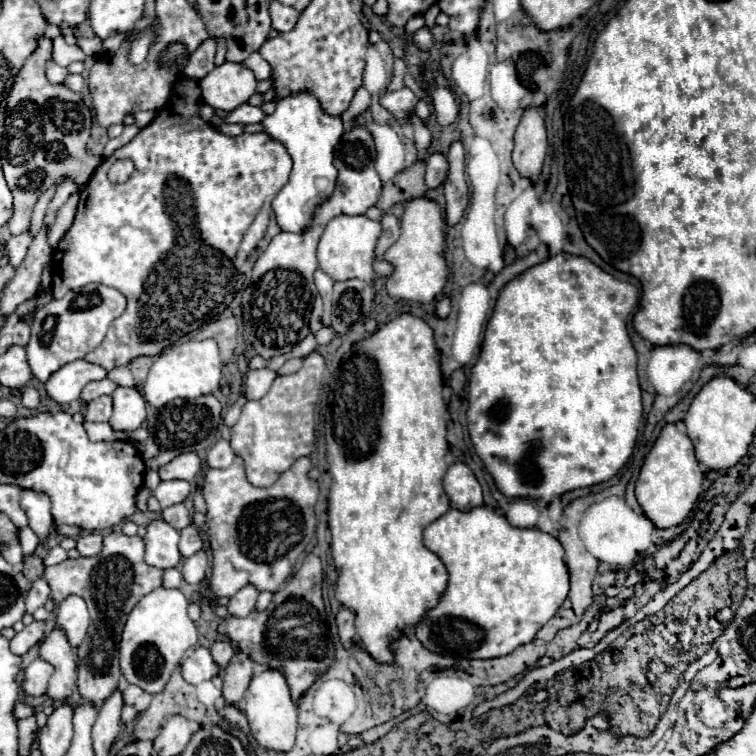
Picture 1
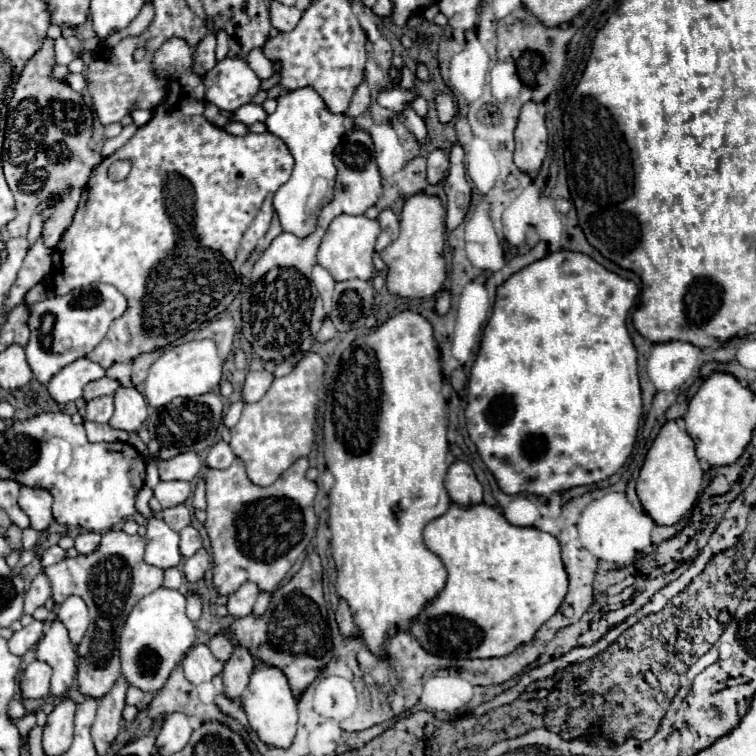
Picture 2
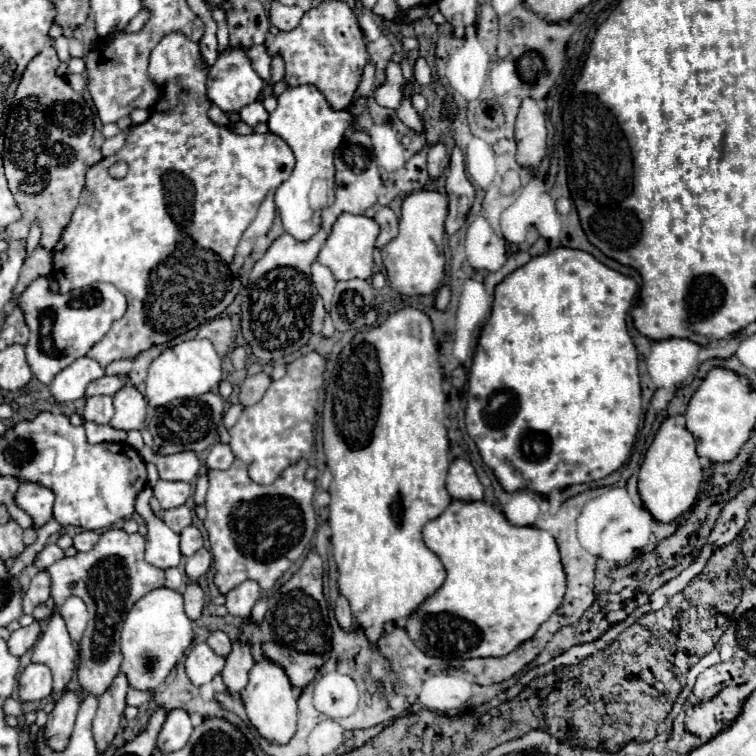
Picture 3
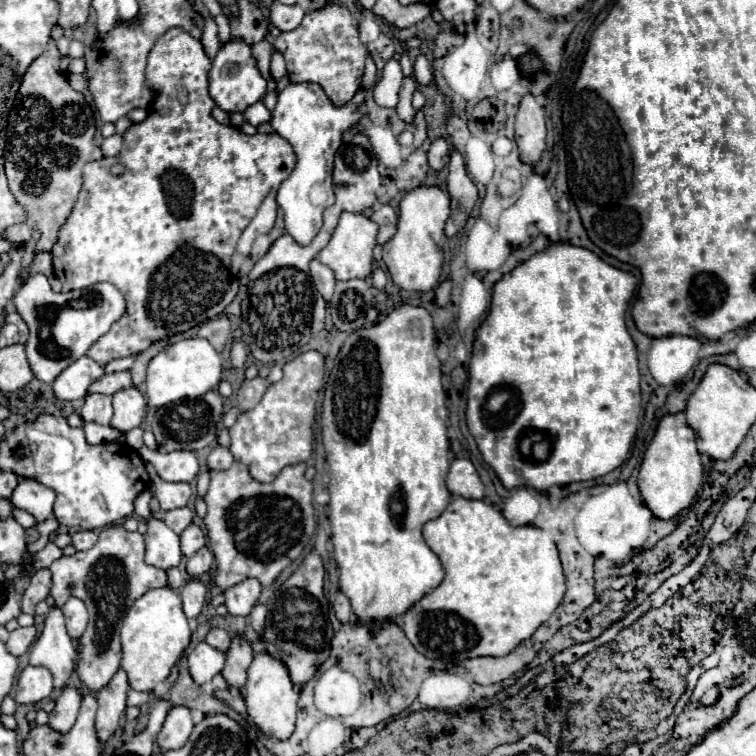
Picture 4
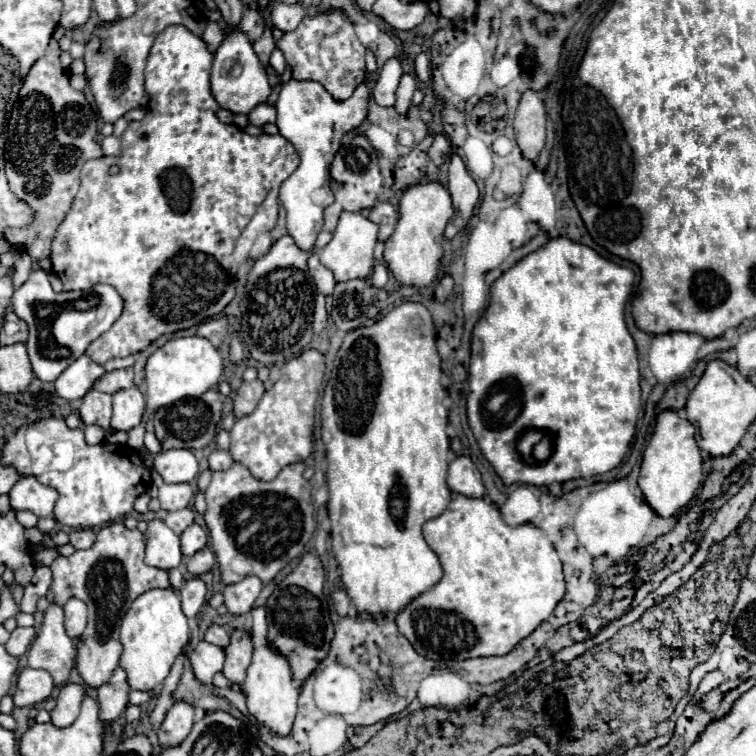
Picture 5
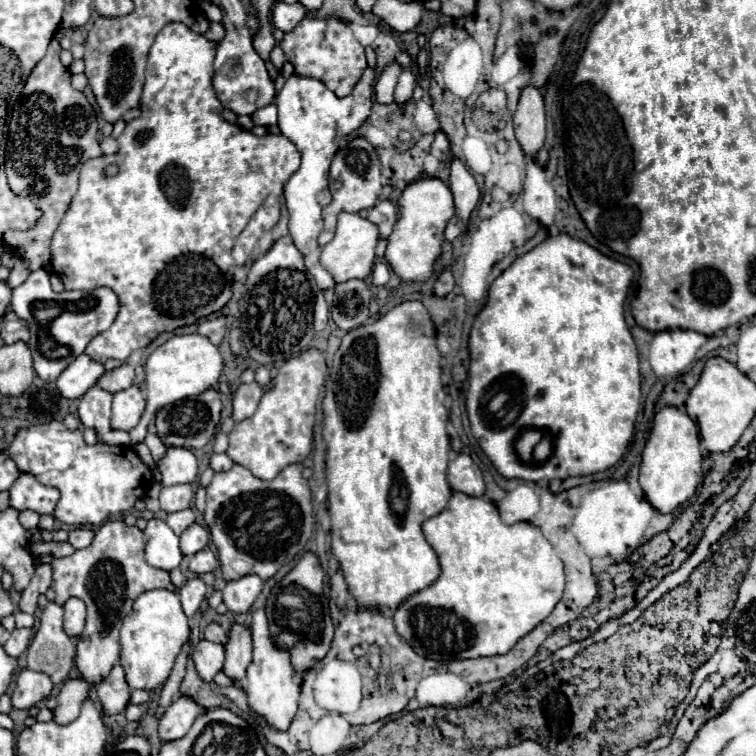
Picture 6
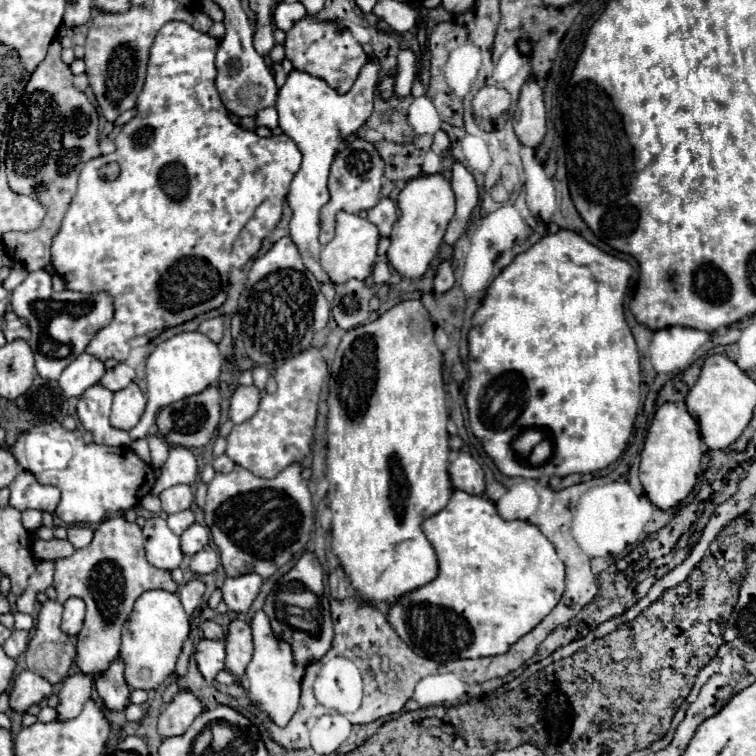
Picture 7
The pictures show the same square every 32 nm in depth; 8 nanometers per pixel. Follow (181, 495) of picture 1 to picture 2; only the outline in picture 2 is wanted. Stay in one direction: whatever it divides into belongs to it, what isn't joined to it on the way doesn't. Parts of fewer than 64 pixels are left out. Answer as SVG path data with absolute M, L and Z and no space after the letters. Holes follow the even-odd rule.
M182 480L160 482L154 490L154 496L162 504L162 508L178 506L178 504L184 504L184 500L190 496L190 484L182 482Z

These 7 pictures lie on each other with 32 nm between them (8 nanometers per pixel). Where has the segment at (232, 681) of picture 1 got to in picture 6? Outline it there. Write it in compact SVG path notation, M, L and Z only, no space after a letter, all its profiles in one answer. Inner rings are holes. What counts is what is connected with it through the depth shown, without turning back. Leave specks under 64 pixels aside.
M234 624L230 630L230 640L226 644L226 662L224 674L234 682L240 682L246 676L246 668L252 662L252 634L246 626Z

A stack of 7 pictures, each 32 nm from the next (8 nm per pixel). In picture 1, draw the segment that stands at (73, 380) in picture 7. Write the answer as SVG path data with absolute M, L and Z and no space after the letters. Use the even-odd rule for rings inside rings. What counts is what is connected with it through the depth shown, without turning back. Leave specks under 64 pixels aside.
M74 360L66 366L62 366L60 370L56 370L46 382L44 388L48 392L48 396L60 404L72 402L80 398L82 388L92 382L92 380L104 380L106 378L106 370L90 364L86 360Z

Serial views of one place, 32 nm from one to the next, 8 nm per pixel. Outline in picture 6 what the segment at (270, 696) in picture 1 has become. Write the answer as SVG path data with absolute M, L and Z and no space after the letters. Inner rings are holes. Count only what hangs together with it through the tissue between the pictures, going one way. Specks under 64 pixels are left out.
M256 610L252 614L252 640L254 640L254 658L252 664L246 670L246 694L248 694L248 706L252 712L256 712L260 718L264 718L272 728L286 732L290 722L294 720L296 708L298 708L298 696L300 696L300 682L296 678L296 672L290 664L290 654L286 650L280 650L272 640L268 632L268 620L264 610Z

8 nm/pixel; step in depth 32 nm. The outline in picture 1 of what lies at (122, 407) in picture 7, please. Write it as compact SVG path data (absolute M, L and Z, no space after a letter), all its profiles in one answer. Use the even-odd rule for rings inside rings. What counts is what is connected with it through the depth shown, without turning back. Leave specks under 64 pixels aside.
M118 386L112 394L112 402L114 414L110 418L110 426L114 430L132 432L140 428L140 424L146 420L146 400L136 388Z

